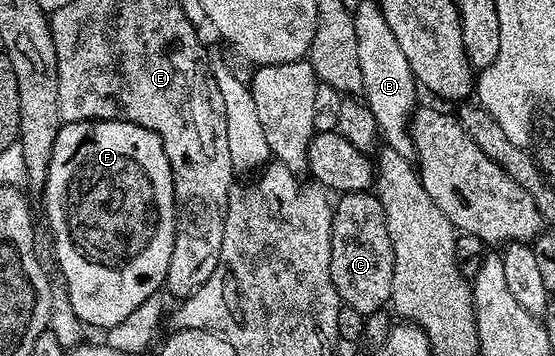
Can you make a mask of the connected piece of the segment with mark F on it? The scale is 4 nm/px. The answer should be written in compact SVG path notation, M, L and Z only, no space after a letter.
M122 119L64 123L54 142L42 186L44 215L52 230L52 251L56 254L54 263L65 278L74 313L89 328L107 329L118 325L118 321L134 313L146 297L164 287L170 253L174 253L174 181L162 141L150 129Z

